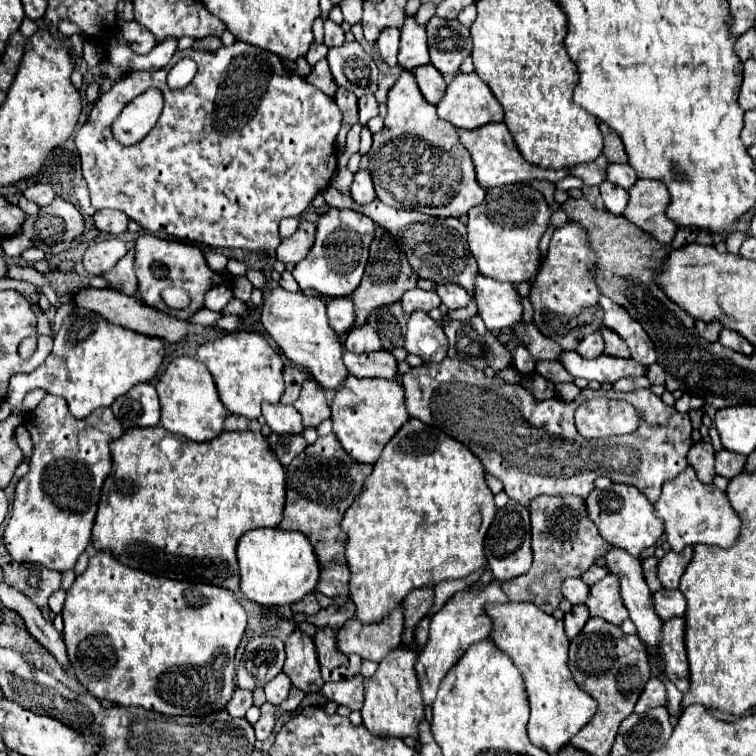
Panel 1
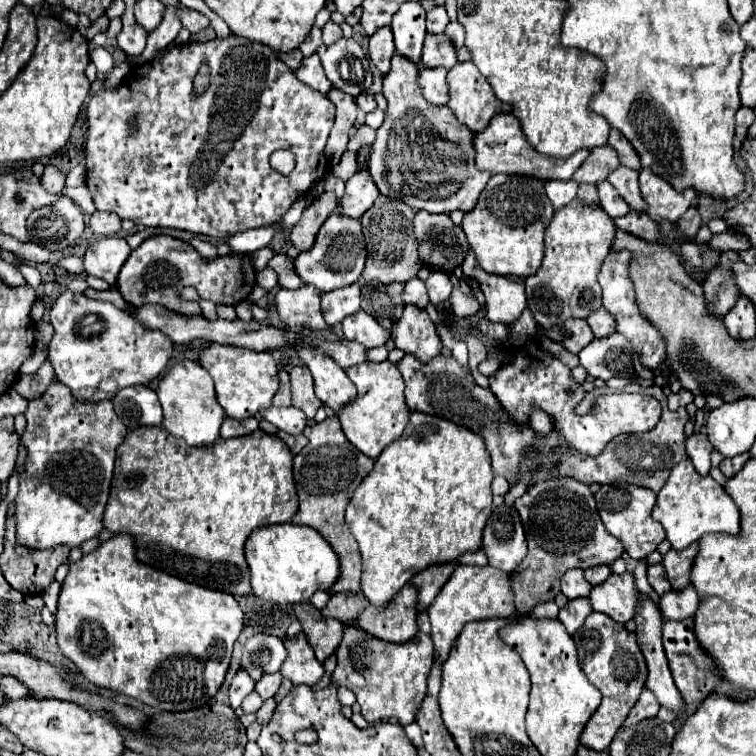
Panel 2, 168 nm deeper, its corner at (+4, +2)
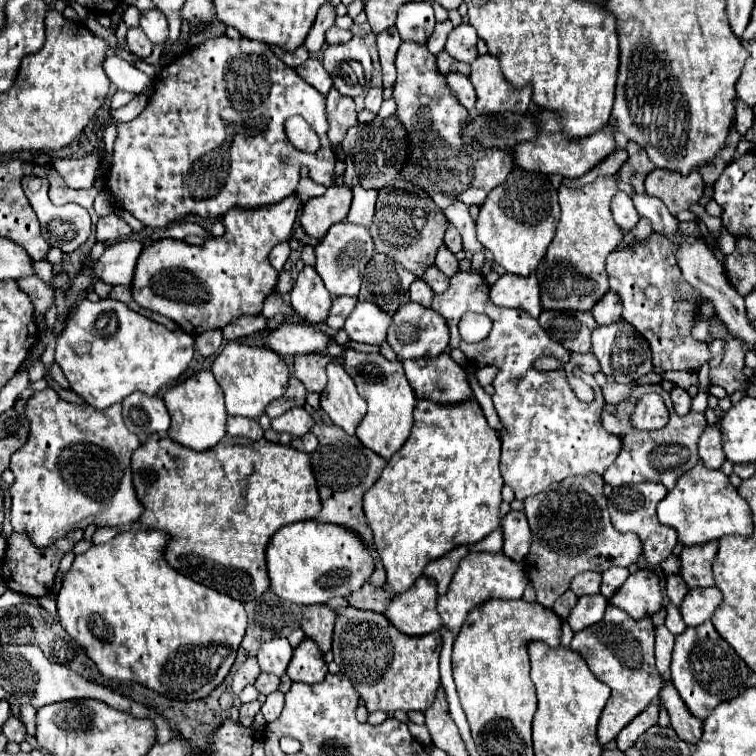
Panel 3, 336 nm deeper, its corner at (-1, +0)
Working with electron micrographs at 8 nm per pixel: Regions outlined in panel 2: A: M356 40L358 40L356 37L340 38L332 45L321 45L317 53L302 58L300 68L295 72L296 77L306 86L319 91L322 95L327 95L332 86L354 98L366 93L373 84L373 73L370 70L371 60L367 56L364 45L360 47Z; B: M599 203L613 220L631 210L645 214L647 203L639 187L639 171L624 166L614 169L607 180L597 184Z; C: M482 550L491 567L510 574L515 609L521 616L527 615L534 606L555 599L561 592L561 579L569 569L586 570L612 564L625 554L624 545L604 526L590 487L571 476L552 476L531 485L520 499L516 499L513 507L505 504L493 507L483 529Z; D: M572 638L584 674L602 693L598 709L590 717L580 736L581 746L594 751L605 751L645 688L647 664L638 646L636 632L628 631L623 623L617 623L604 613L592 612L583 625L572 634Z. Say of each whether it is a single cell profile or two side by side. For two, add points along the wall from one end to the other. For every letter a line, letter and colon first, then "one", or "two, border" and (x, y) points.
A: two, border (316, 54), (319, 56), (326, 78), (332, 85)
B: two, border (607, 179), (620, 195), (630, 210)
C: two, border (513, 505), (519, 514), (523, 526), (526, 554), (510, 574)
D: one

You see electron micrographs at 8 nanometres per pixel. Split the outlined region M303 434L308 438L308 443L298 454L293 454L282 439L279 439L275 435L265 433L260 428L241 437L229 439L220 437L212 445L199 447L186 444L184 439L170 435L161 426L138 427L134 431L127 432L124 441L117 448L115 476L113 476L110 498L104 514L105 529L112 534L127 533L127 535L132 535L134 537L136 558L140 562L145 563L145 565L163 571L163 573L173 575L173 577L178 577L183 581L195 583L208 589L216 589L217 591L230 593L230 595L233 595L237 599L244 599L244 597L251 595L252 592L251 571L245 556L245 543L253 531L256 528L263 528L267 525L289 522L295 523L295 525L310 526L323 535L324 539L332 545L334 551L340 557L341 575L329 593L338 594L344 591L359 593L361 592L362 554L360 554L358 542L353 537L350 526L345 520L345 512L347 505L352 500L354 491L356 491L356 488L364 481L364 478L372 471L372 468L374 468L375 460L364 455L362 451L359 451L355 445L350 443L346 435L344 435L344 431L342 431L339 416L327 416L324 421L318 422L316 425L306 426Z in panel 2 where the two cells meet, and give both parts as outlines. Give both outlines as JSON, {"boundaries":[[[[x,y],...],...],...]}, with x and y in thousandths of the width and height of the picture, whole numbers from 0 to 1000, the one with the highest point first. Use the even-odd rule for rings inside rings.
{"boundaries":[[[[433,550],[429,557],[418,562],[405,563],[401,574],[407,579],[407,586],[399,597],[389,601],[388,608],[396,672],[385,690],[418,700],[450,737],[451,761],[435,784],[447,786],[455,782],[475,784],[478,783],[479,733],[456,688],[456,677],[468,649],[495,619],[496,608],[481,602],[463,586],[452,570],[448,550]]],[[[213,563],[183,565],[168,571],[155,593],[152,630],[138,680],[139,700],[148,706],[175,708],[180,738],[192,747],[323,792],[333,783],[324,735],[328,710],[339,698],[382,692],[394,679],[388,608],[389,601],[373,581],[344,566],[319,578],[291,578],[280,589],[257,591]]]]}

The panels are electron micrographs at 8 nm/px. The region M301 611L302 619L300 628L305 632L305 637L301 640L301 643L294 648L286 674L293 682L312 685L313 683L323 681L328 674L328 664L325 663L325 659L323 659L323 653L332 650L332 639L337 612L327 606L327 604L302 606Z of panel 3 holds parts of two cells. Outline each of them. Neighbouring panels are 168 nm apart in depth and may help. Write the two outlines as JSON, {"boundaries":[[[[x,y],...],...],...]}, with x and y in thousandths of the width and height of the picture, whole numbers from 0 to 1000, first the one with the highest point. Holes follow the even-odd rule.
{"boundaries":[[[[433,799],[399,802],[397,831],[407,845],[422,853],[426,864],[439,860],[446,810]]],[[[403,841],[389,857],[378,892],[388,902],[413,906],[430,898],[434,892],[433,880],[422,853]]]]}

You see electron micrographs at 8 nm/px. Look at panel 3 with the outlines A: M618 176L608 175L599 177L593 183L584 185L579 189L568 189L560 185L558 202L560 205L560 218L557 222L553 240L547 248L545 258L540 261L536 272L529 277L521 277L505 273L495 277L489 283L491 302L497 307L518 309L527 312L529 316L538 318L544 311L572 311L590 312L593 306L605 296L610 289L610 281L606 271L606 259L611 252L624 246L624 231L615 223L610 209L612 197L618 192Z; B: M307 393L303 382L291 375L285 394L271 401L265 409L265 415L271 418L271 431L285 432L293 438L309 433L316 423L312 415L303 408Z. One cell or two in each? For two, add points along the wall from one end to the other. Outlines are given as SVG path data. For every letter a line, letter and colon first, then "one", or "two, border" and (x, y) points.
A: two, border (536, 272), (539, 301), (543, 309)
B: two, border (302, 408), (294, 406), (271, 419)

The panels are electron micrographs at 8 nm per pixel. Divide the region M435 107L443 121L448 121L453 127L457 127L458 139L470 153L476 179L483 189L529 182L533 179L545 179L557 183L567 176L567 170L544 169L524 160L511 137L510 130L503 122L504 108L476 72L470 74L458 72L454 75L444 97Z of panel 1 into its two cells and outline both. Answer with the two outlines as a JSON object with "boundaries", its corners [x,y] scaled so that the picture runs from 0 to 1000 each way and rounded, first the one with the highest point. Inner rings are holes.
{"boundaries":[[[[606,95],[591,114],[587,128],[575,139],[578,151],[586,160],[593,160],[599,168],[624,173],[648,163],[665,161],[667,143],[651,124],[648,115],[632,102],[630,95],[618,98]]],[[[667,161],[648,163],[634,171],[618,173],[604,169],[608,189],[622,202],[627,218],[628,233],[634,245],[642,251],[664,247],[672,243],[700,241],[705,237],[721,237],[737,242],[750,233],[750,225],[720,224],[694,213],[676,181],[675,172]]]]}

